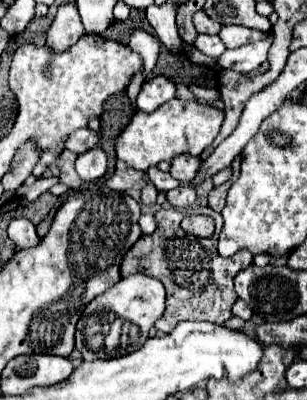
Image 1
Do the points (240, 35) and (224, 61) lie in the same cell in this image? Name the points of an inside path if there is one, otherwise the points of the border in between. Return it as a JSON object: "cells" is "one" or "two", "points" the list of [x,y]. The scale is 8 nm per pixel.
{"cells":"two","points":[[227,49],[239,48],[245,46],[246,44],[250,44],[250,42],[257,42],[260,40],[269,39],[271,35]]}

